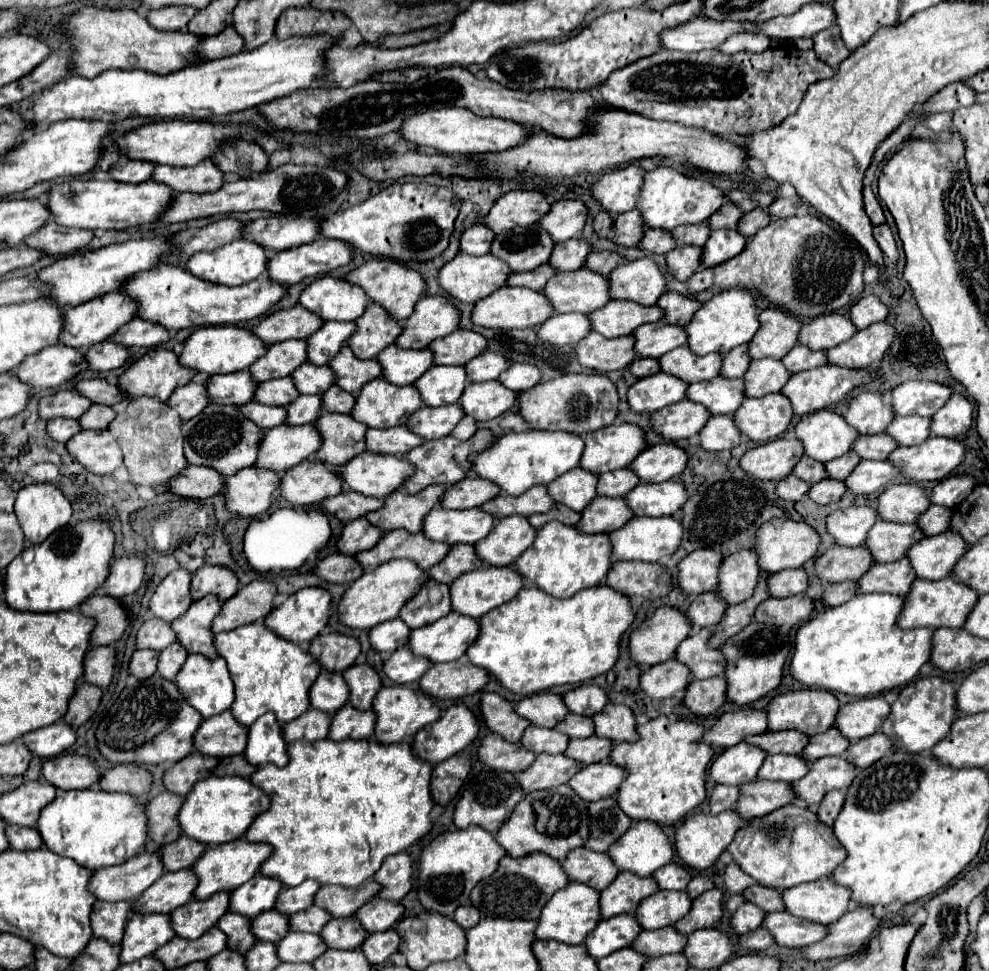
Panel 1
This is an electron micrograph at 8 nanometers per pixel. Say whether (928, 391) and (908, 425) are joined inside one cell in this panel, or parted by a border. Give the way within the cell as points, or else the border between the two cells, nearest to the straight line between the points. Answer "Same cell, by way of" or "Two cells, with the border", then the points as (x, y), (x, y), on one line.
Two cells, with the border (894, 417), (903, 417), (910, 415), (931, 417)

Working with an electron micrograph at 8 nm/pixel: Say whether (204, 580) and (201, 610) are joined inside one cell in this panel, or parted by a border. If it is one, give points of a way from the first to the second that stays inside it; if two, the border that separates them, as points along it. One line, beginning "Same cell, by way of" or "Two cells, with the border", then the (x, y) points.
Two cells, with the border (194, 601), (200, 600), (201, 598), (208, 596), (209, 594), (214, 594), (218, 596), (220, 605), (222, 605)

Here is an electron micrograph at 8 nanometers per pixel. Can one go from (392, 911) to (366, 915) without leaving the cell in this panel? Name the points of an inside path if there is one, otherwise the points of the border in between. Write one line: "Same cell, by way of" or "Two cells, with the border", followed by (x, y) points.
Same cell, by way of (379, 908)

